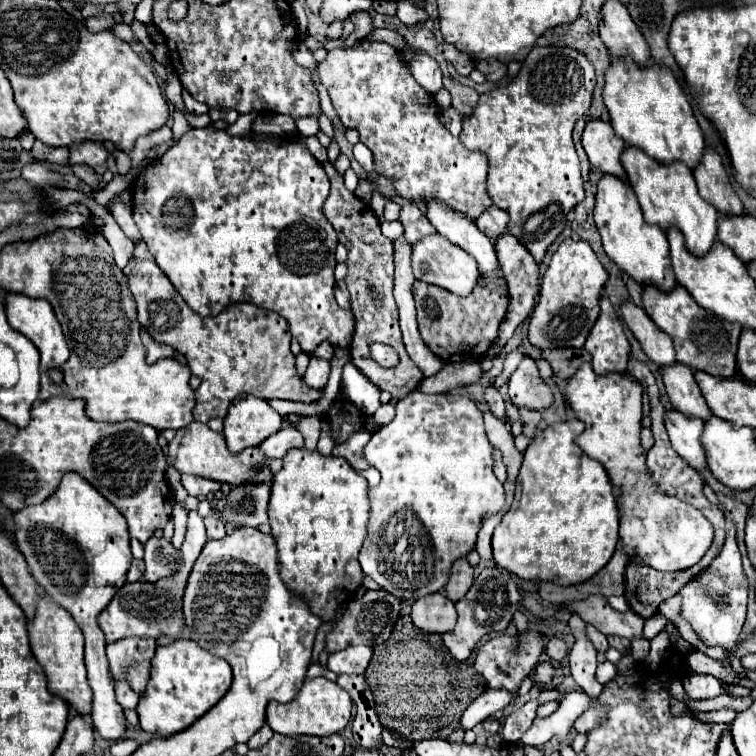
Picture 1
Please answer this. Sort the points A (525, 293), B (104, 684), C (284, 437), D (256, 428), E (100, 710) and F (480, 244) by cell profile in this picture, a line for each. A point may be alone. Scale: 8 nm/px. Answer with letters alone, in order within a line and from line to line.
A
B E
C
D
F

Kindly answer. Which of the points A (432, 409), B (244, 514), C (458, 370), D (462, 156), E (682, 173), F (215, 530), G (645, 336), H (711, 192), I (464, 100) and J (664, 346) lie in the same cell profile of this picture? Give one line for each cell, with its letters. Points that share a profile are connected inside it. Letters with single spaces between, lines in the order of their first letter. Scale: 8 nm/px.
A
B
C
D
E
F
G J
H
I

